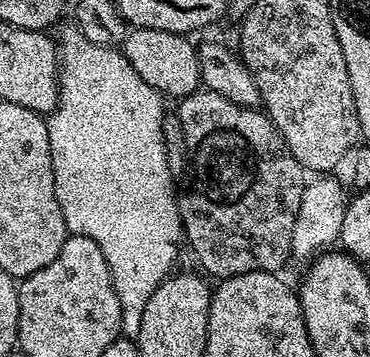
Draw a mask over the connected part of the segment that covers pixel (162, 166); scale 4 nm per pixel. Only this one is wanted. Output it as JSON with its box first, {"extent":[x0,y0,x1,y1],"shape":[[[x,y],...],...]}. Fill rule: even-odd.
{"extent":[46,25,184,340],"shape":[[[69,25],[62,30],[62,42],[60,38],[58,108],[46,118],[56,200],[60,200],[67,231],[96,240],[100,252],[104,252],[120,300],[121,337],[134,340],[140,332],[144,307],[152,292],[156,292],[175,269],[178,245],[181,247],[184,242],[174,174],[166,159],[166,130],[162,127],[164,98],[140,80],[136,68],[132,68],[121,49],[92,44],[78,31],[77,25]]]}

